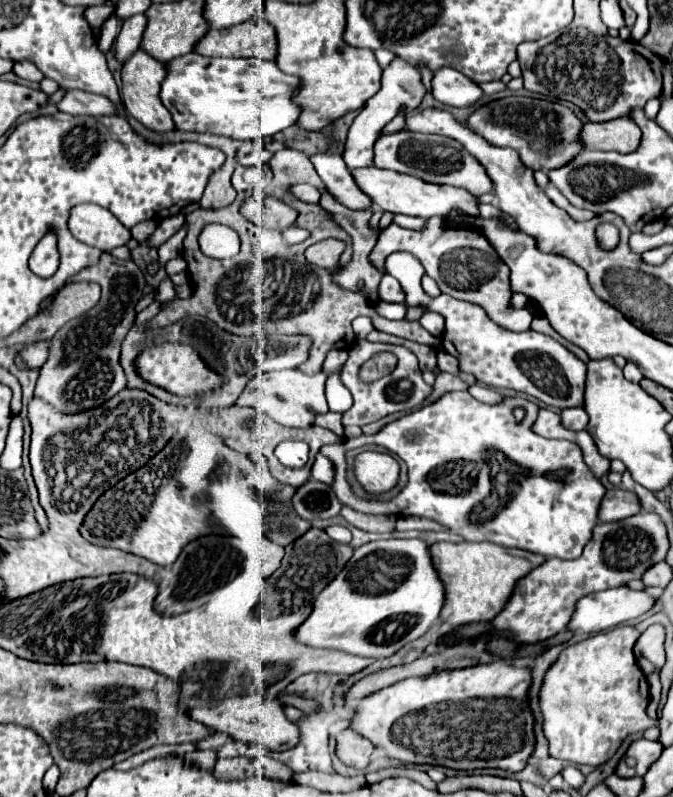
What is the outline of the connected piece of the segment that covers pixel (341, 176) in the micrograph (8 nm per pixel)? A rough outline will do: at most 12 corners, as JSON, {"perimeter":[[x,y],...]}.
{"perimeter":[[311,158],[327,192],[349,210],[371,208],[343,158]]}

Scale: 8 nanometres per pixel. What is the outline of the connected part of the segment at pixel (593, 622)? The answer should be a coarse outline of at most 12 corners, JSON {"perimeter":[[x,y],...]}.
{"perimeter":[[609,588],[583,596],[565,630],[597,634],[643,616],[655,598]]}

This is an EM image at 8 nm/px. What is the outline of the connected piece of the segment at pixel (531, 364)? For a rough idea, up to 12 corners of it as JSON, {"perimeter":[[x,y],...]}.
{"perimeter":[[419,260],[385,262],[407,306],[445,316],[443,350],[491,388],[583,406],[585,364],[557,340],[425,296]]}

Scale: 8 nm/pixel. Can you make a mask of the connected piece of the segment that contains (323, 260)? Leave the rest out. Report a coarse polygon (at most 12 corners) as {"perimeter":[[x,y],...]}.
{"perimeter":[[323,240],[307,250],[307,260],[323,268],[337,268],[345,246]]}

